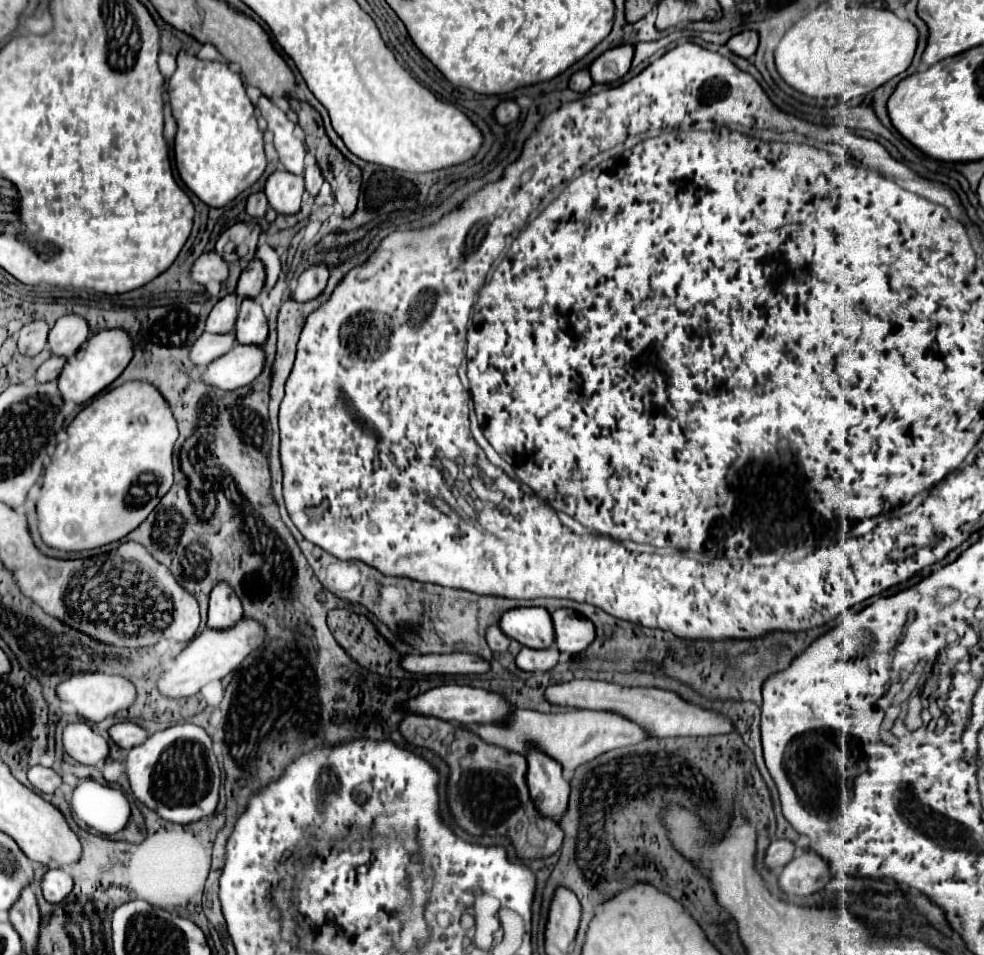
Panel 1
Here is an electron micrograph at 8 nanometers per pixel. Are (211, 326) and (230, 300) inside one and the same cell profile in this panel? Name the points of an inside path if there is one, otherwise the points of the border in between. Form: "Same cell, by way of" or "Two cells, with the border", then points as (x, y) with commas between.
Same cell, by way of (222, 316)

